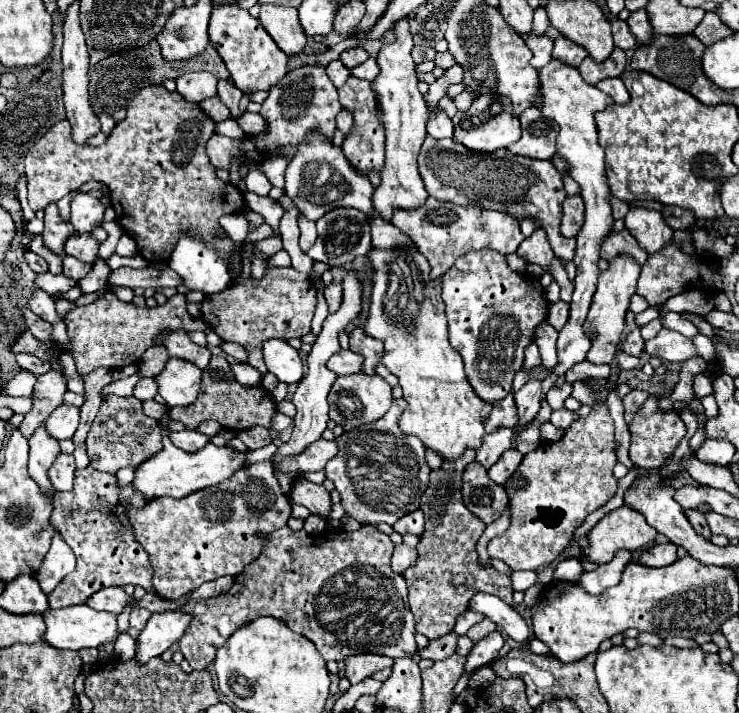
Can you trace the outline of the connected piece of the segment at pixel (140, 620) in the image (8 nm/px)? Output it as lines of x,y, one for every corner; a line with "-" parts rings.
134,607
132,609
132,615
130,615
130,627
142,631
146,627
146,621
150,617
150,611
144,609
144,607

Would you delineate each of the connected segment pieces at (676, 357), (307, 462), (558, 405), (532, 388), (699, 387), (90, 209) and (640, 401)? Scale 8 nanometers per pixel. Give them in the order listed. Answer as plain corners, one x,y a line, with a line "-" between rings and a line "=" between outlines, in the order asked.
666,327
660,329
660,333
654,339
646,341
644,351
664,361
686,361
696,355
696,347
688,337
=
316,441
312,443
312,447
308,447
308,451
302,451
300,455
294,455
292,459
276,459
276,455
272,455
270,463
276,467
280,467
280,471
322,471
326,467
326,463
336,455
336,443
334,441
=
564,383
562,387
558,389
550,389
548,395
546,395
546,401
552,409
564,409
564,401
570,397
570,387
572,383
=
534,377
514,395
518,407
518,419
520,419
518,429
534,419
534,415
540,409
540,397
542,397
542,379
534,379
=
704,373
694,375
694,379
692,379
692,387
694,387
696,397
706,397
706,395
712,393
712,381
710,381
=
78,193
72,199
70,207
72,207
72,225
76,233
88,233
102,223
104,207
96,197
88,193
=
634,389
634,391
630,391
622,401
624,401
624,407
626,407
626,423
630,425
632,423
632,419
634,419
634,415
640,411
640,407
644,405
644,399
648,399
648,395
650,393
646,393
646,391
638,391
638,389

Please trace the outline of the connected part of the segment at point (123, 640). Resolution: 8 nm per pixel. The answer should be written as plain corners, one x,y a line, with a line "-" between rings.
128,633
120,635
120,639
114,643
114,653
118,659
132,659
136,655
136,649
138,649
138,641
132,639

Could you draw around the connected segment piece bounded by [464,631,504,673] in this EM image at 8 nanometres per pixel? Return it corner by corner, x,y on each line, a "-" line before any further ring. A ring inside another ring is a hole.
492,631
492,635
486,635
480,643
476,643
472,647
472,651
468,653
466,657
466,667
464,671
470,673
474,671
476,667
482,667
482,665
490,665
496,657
498,657
498,651
502,649
504,645
504,639
498,631

